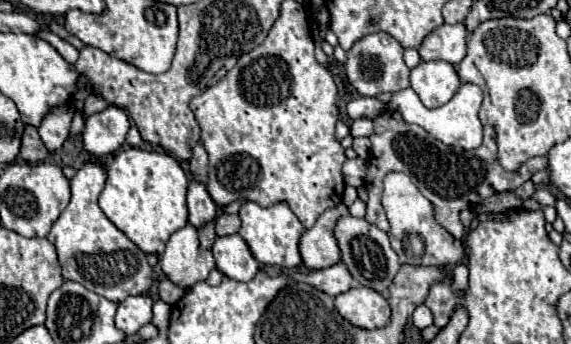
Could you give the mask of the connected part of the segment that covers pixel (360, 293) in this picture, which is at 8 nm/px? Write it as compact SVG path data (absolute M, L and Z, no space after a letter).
M351 288L335 296L337 312L359 328L383 328L389 322L389 302L373 288Z

